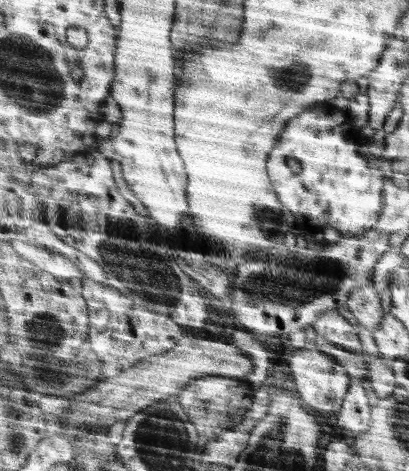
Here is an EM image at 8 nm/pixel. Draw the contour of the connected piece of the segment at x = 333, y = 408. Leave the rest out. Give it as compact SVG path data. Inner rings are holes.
M297 350L291 360L291 368L297 376L295 382L299 386L299 392L307 404L321 412L339 412L343 408L343 402L351 388L351 376L347 368L341 366L333 356L321 350Z

